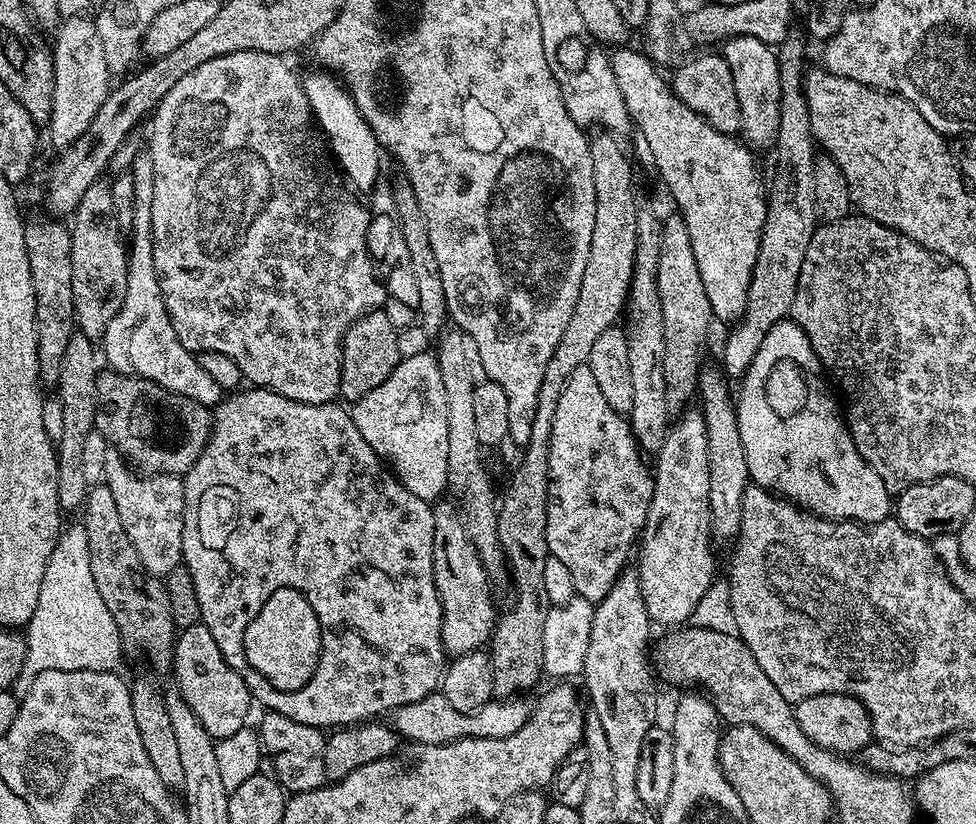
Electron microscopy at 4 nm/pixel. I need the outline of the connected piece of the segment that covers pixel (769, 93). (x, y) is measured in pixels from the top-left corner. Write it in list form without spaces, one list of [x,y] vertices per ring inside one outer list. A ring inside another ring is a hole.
[[[735,36],[723,41],[722,55],[726,66],[730,66],[734,108],[740,113],[739,135],[749,148],[767,149],[776,139],[780,117],[780,62],[777,53],[773,45],[758,42],[758,38]]]

